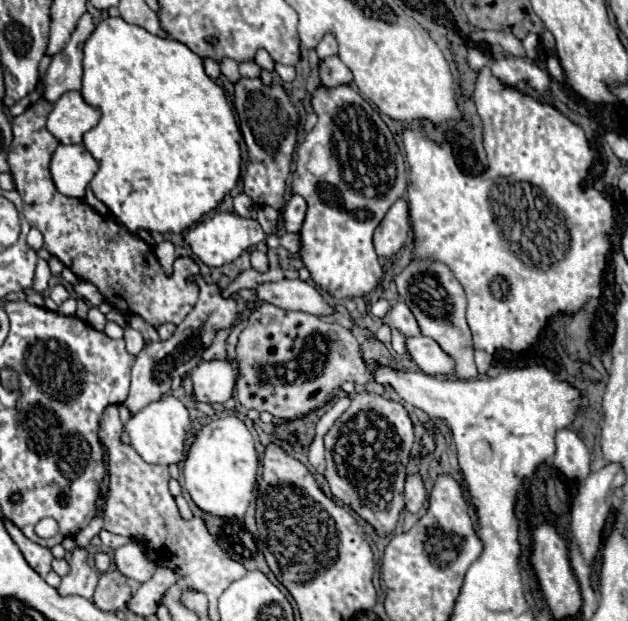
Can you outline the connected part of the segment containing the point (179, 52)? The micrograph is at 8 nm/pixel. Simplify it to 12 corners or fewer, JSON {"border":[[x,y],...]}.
{"border":[[108,17],[84,45],[90,189],[182,233],[240,179],[224,91]]}

